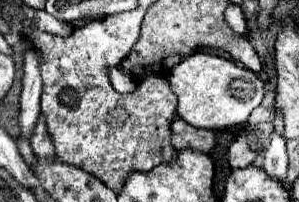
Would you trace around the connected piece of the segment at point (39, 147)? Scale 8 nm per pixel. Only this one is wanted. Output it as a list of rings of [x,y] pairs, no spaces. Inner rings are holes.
[[[40,117],[38,119],[38,125],[34,129],[34,135],[30,139],[30,145],[32,145],[32,151],[38,155],[38,157],[46,157],[46,159],[52,159],[54,157],[54,145],[52,141],[48,139],[48,131],[44,127],[44,119]]]

